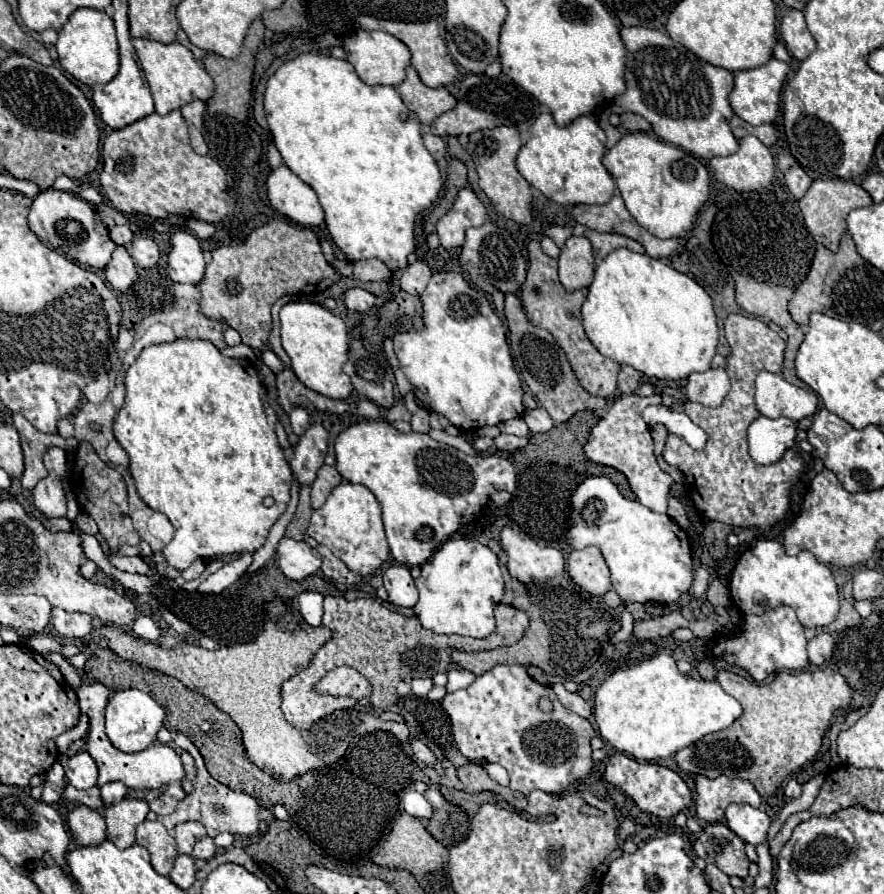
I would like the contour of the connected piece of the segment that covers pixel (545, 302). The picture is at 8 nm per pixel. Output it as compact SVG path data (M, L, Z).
M531 241L529 243L529 269L527 269L527 279L521 285L521 303L529 315L529 319L539 325L541 329L547 329L557 343L563 347L563 351L567 353L567 359L571 361L573 371L577 373L581 385L597 397L609 397L615 393L617 389L617 373L621 369L619 363L611 361L609 357L603 357L587 339L583 325L581 325L581 305L583 299L587 297L587 289L581 291L573 291L567 293L559 279L557 279L557 261L547 257L541 247L539 241Z

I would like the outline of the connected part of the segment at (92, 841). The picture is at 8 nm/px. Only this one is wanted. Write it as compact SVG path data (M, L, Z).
M77 805L67 815L67 827L79 845L99 845L107 839L103 815L85 805Z

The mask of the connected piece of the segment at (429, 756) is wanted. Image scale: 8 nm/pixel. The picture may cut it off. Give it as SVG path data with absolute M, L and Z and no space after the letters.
M411 739L409 747L411 747L413 757L419 759L419 761L423 761L427 767L437 765L437 757L435 757L435 753L433 753L433 751L431 751L431 749L421 741L421 739Z

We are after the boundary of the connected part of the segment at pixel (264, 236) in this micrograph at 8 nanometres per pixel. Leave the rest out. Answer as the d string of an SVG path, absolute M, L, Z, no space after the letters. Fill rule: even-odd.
M271 221L249 233L243 245L217 247L197 289L201 293L199 311L227 323L239 331L245 345L261 351L267 347L271 333L271 307L284 295L301 296L325 291L335 283L337 275L321 253L317 235L301 225L287 221Z

